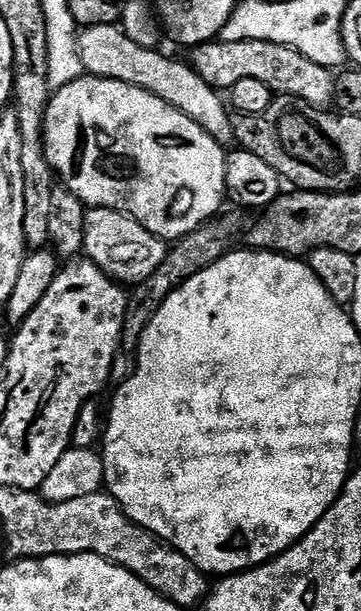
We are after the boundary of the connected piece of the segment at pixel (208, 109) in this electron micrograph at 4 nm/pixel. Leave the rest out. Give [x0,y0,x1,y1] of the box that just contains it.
[78,25,234,145]

